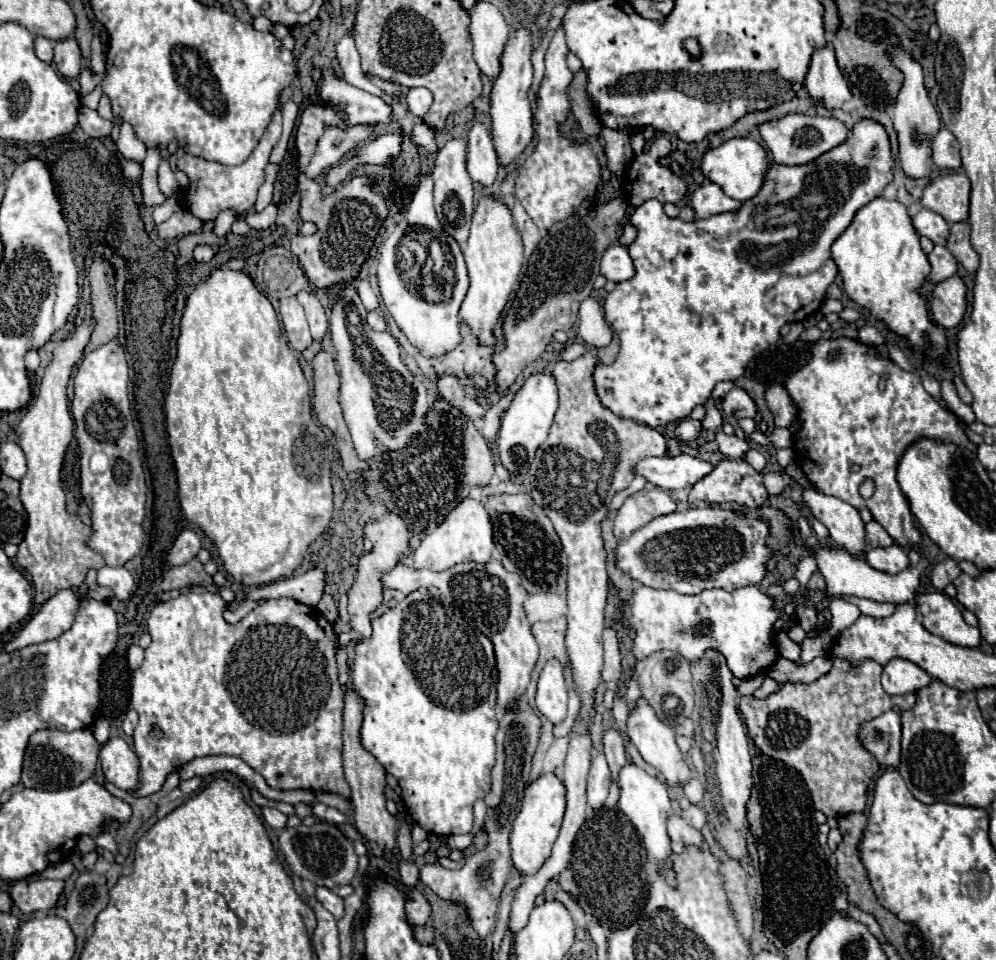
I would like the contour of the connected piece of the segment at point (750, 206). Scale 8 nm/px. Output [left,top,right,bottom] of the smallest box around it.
[593,120,893,428]

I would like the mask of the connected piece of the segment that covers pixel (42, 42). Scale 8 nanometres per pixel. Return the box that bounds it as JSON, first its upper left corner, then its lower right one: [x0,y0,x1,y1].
[35,36,53,62]

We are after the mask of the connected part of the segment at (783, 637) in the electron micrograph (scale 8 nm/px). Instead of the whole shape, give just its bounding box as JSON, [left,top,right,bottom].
[777,630,801,662]

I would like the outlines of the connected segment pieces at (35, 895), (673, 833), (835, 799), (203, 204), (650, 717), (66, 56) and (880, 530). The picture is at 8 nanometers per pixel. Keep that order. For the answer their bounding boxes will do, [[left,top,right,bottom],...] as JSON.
[[9,880,63,914],[667,814,703,844],[739,658,916,818],[177,104,283,222],[627,696,693,786],[55,38,81,80],[865,520,895,548]]

